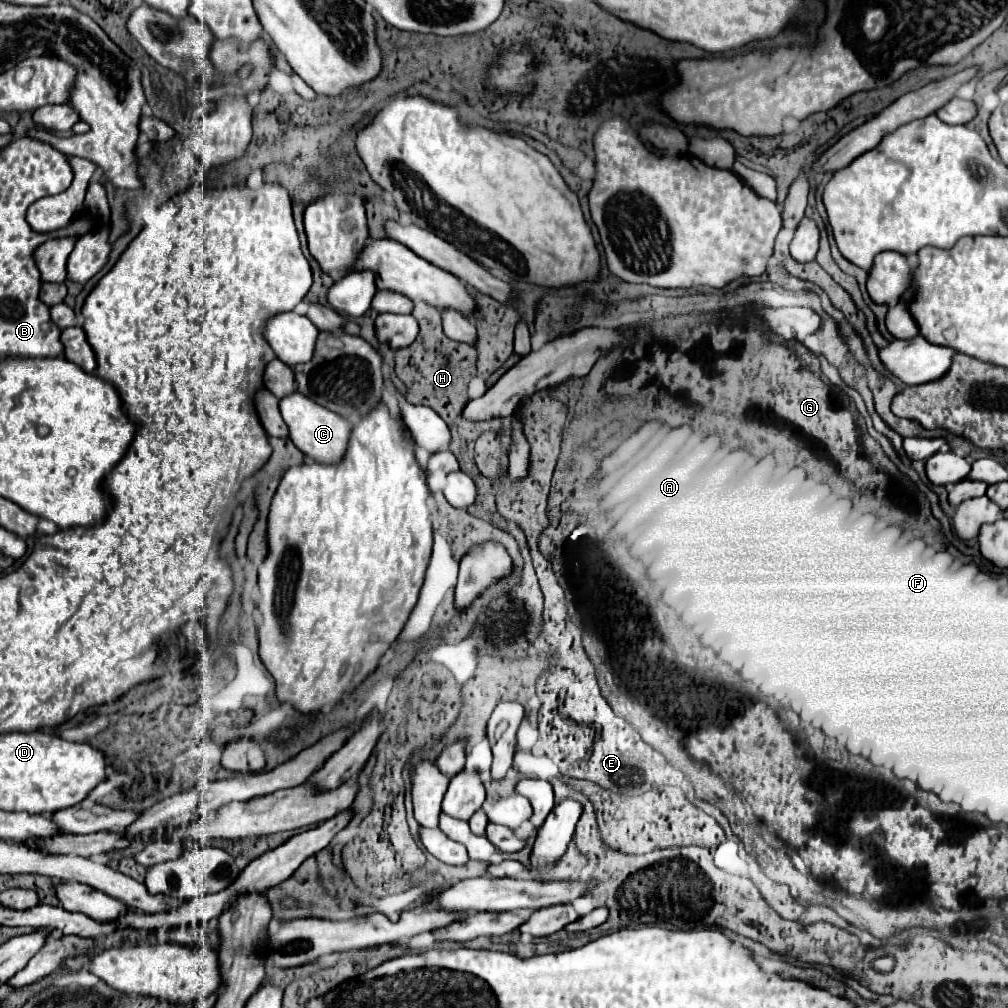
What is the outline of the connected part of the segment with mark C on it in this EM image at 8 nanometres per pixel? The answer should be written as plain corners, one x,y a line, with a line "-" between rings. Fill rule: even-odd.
294,390
288,396
280,398
280,412
282,418
290,430
290,440
296,444
298,450
302,450
310,460
322,462
322,464
334,464
342,458
342,452
346,450
346,440
350,436
352,424
342,418
336,412
328,412
302,392

